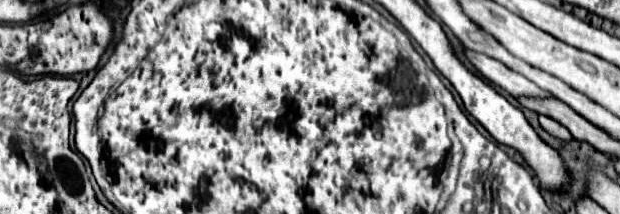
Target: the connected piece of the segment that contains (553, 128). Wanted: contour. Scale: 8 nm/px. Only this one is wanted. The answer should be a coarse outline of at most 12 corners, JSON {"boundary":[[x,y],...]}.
{"boundary":[[539,115],[541,125],[549,135],[571,141],[573,139],[561,123]]}

